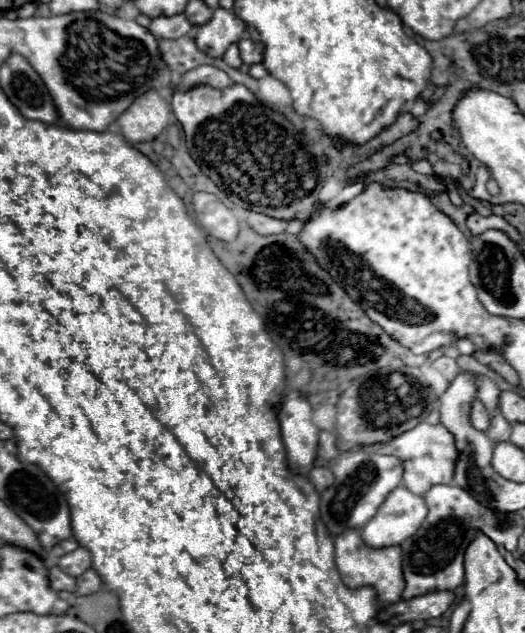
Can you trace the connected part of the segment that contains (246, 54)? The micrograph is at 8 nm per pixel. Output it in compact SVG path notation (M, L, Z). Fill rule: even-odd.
M245 38L245 40L239 42L239 50L241 50L243 62L247 62L247 64L259 64L259 62L263 62L265 48L263 48L261 42L255 42L251 38Z

